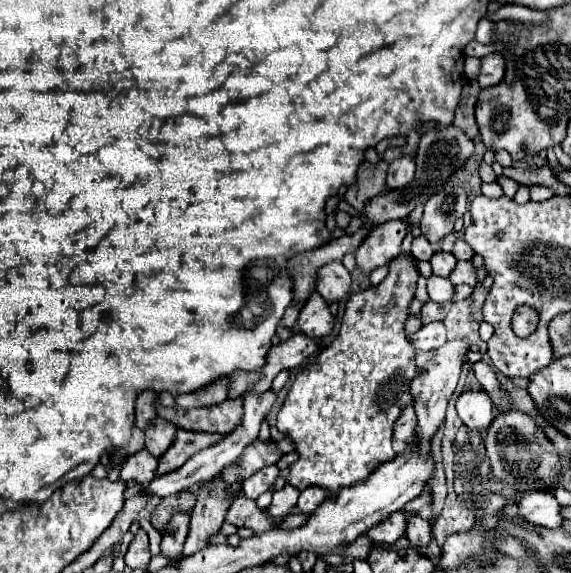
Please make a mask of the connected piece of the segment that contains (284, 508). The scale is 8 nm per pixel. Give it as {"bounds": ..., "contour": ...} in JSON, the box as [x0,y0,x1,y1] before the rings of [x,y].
{"bounds":[267,484,299,518],"contour":[[[289,484],[283,490],[273,492],[273,502],[271,502],[269,510],[267,510],[269,516],[273,516],[273,518],[287,516],[295,508],[297,498],[299,498],[299,490],[297,488],[291,488]]]}

